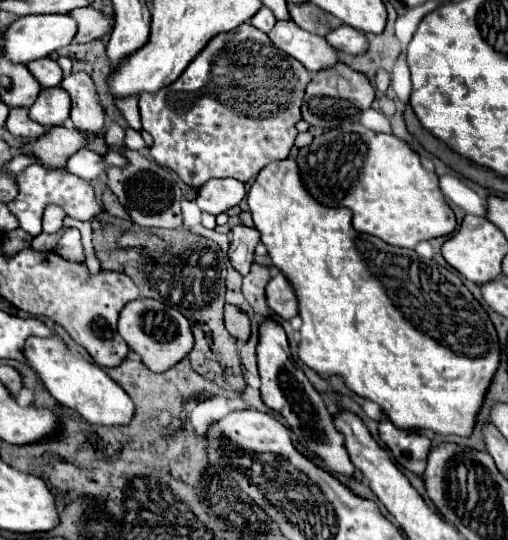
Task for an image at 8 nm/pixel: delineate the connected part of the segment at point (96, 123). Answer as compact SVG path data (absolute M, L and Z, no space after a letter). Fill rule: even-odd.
M71 73L63 77L61 87L71 95L73 107L71 107L71 121L81 131L91 131L97 135L97 139L87 145L91 149L97 149L97 153L105 153L105 141L103 141L103 123L105 123L105 111L95 99L97 91L93 85L93 79L87 73Z

